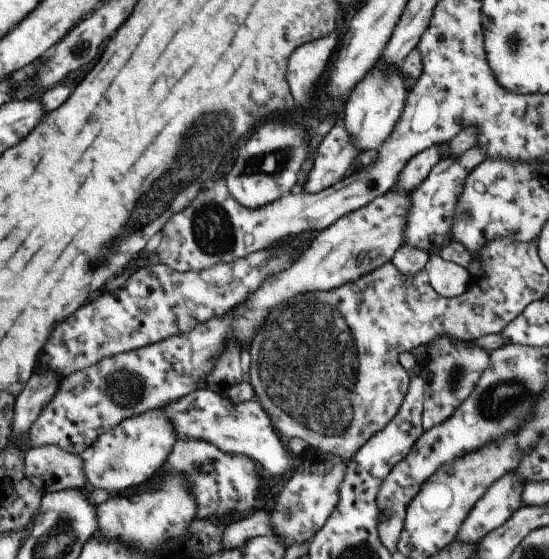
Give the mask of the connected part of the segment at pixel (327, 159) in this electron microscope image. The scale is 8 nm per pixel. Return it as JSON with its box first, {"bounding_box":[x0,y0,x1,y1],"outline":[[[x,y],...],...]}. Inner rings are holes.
{"bounding_box":[301,125,360,193],"outline":[[[343,125],[325,129],[313,155],[301,191],[317,193],[339,181],[360,152]]]}

